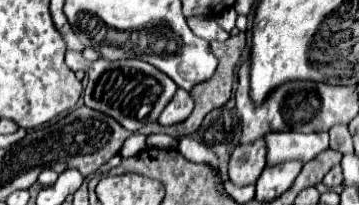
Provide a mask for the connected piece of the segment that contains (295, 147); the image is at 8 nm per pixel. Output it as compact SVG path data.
M270 132L270 136L264 136L268 144L268 166L280 164L284 160L302 160L308 162L316 158L320 152L328 150L328 132L312 132L312 134L300 134L300 132Z

